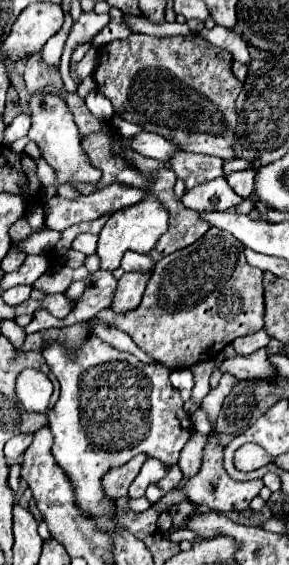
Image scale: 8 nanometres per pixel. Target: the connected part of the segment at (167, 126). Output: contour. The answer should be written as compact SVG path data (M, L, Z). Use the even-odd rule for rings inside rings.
M134 33L130 35L128 39L120 39L120 41L112 41L108 45L104 45L100 49L100 63L94 71L94 79L96 79L96 85L98 85L98 91L104 93L112 105L114 105L114 111L126 119L126 121L132 121L136 125L142 127L142 131L150 131L150 133L156 133L156 135L166 135L166 139L178 143L178 147L182 147L182 151L190 151L190 153L204 153L204 155L216 155L224 161L230 161L234 159L234 151L232 151L232 145L234 145L234 131L236 131L236 111L234 111L234 101L242 89L242 83L234 77L232 73L232 55L226 51L226 49L220 49L220 47L214 47L212 43L208 43L206 39L196 35L178 35L178 37L164 37L164 39L156 39L156 37L150 37L150 35L142 35L142 33Z

